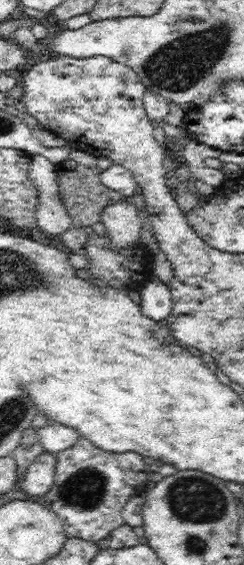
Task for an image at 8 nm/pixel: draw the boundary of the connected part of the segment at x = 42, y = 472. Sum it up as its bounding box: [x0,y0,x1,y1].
[18,452,55,498]

